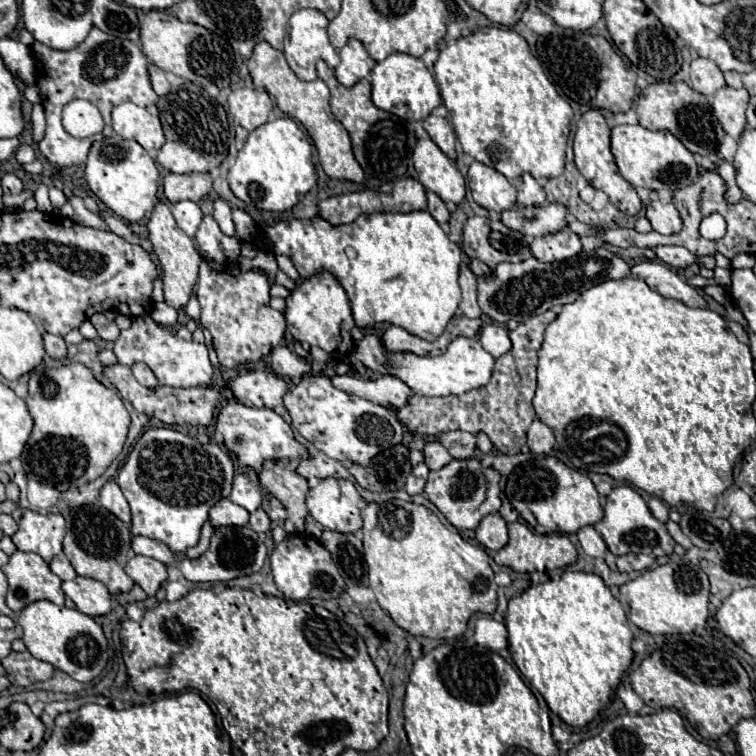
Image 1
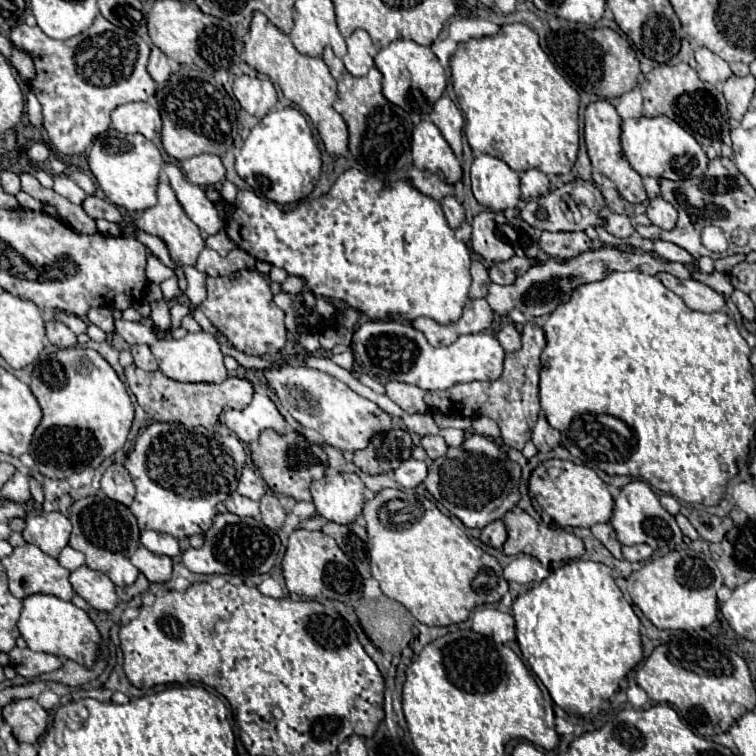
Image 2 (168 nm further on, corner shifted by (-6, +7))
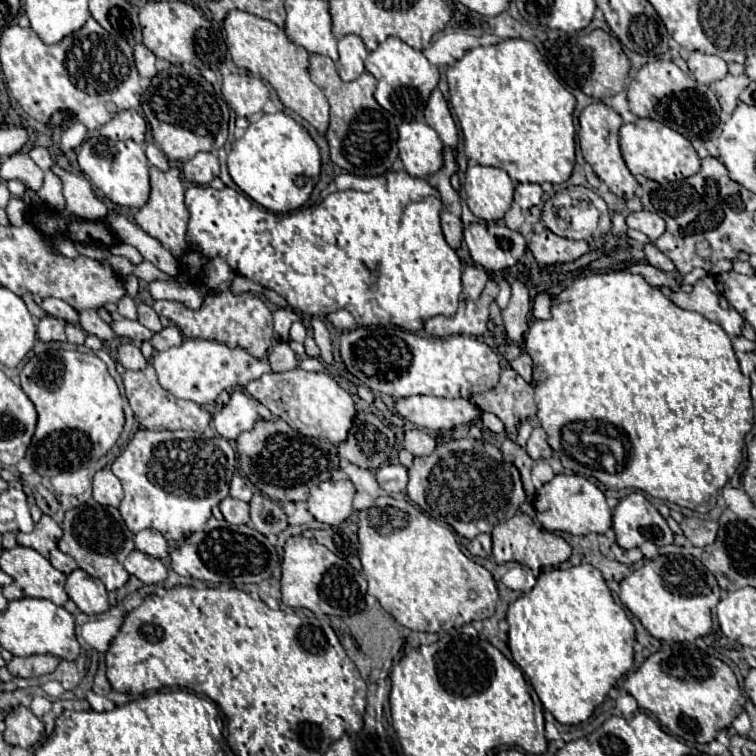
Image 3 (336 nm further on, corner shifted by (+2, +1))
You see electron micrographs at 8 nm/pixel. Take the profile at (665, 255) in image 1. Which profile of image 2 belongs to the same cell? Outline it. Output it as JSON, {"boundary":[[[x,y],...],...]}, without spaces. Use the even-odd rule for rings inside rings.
{"boundary":[[[664,240],[654,242],[654,254],[660,256],[662,260],[668,260],[668,262],[680,262],[680,264],[692,264],[694,262],[694,258],[684,248],[670,244],[670,242],[664,242]]]}

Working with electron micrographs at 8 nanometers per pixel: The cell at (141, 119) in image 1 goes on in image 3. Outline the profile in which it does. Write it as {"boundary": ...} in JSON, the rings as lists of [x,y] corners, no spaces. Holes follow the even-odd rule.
{"boundary":[[[124,110],[102,126],[100,134],[110,140],[134,140],[142,144],[146,140],[146,127],[147,122],[140,110]]]}

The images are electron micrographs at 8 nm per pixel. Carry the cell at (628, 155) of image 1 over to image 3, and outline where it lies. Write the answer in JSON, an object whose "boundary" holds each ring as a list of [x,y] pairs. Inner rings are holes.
{"boundary":[[[644,118],[634,123],[623,123],[619,131],[619,144],[622,158],[632,174],[642,174],[654,182],[676,182],[684,180],[700,170],[700,158],[692,144],[676,130]]]}

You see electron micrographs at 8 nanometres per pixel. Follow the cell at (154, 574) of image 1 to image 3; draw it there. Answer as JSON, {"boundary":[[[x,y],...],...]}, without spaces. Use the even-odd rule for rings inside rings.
{"boundary":[[[134,550],[124,560],[124,568],[128,570],[128,574],[136,576],[144,584],[158,584],[158,582],[166,580],[166,566],[158,558],[146,556],[146,554],[138,552],[138,550]]]}

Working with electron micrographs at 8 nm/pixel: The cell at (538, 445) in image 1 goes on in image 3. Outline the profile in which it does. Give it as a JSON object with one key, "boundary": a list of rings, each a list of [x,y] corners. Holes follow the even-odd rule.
{"boundary":[[[536,426],[528,438],[528,444],[526,444],[526,452],[530,454],[532,460],[542,460],[542,458],[550,458],[552,456],[552,448],[550,444],[546,442],[546,432]]]}

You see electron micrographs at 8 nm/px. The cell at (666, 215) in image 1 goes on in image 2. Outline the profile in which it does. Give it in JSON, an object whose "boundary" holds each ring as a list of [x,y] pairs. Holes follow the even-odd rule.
{"boundary":[[[656,196],[654,200],[648,202],[646,216],[652,220],[652,224],[656,224],[662,230],[672,230],[676,226],[676,220],[678,220],[674,206],[668,204],[662,196]]]}

